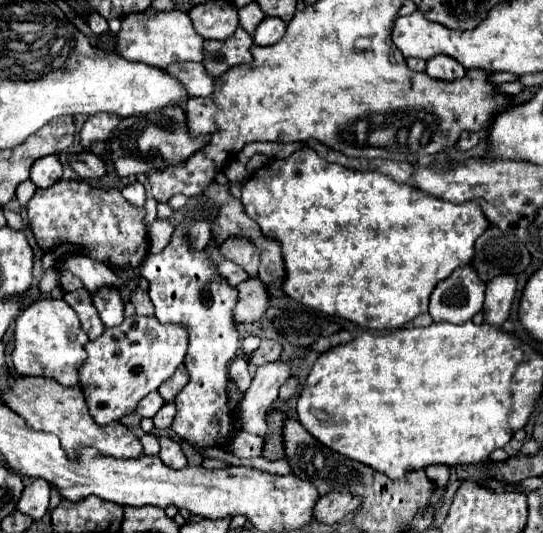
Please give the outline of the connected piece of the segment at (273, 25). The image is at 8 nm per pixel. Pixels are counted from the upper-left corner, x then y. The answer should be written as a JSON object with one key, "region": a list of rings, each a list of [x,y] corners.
{"region":[[[263,18],[263,22],[257,26],[255,34],[253,34],[253,42],[257,46],[271,46],[275,42],[279,42],[285,34],[285,22],[279,18]]]}

